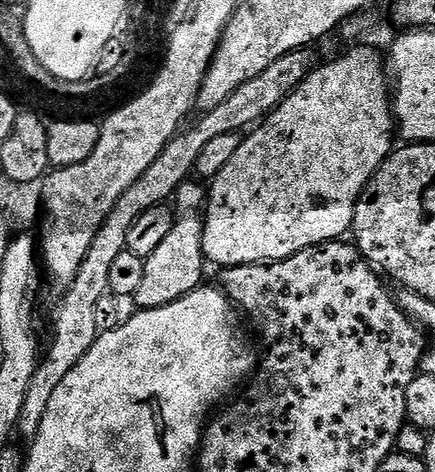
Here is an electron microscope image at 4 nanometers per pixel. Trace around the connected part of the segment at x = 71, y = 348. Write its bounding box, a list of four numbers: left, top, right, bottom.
[17,47,318,440]

